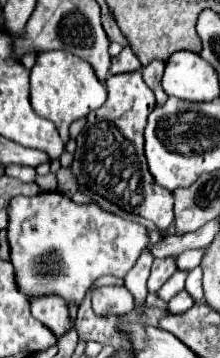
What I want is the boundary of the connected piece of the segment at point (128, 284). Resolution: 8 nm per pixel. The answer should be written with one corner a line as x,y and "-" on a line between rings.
145,248
137,260
137,264
131,268
131,272
125,276
125,288
137,298
137,302
141,304
141,300
145,300
147,296
147,274
151,270
153,264
153,256
149,252
149,248

